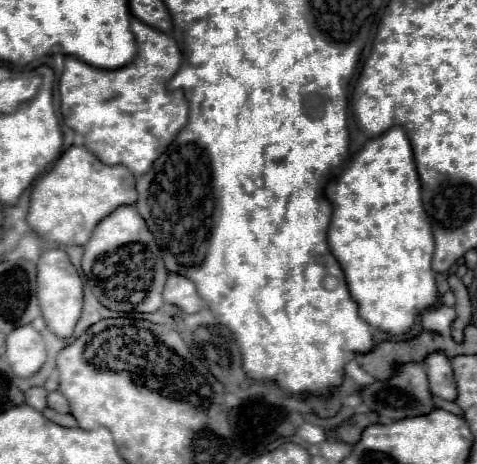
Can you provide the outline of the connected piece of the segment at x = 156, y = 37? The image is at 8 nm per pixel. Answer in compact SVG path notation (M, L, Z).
M132 17L130 27L136 35L138 55L122 69L96 69L66 57L66 67L60 77L62 124L74 129L76 147L90 149L106 165L124 165L136 177L150 171L152 163L166 151L178 131L188 121L188 105L182 91L166 91L166 83L180 67L178 43Z

